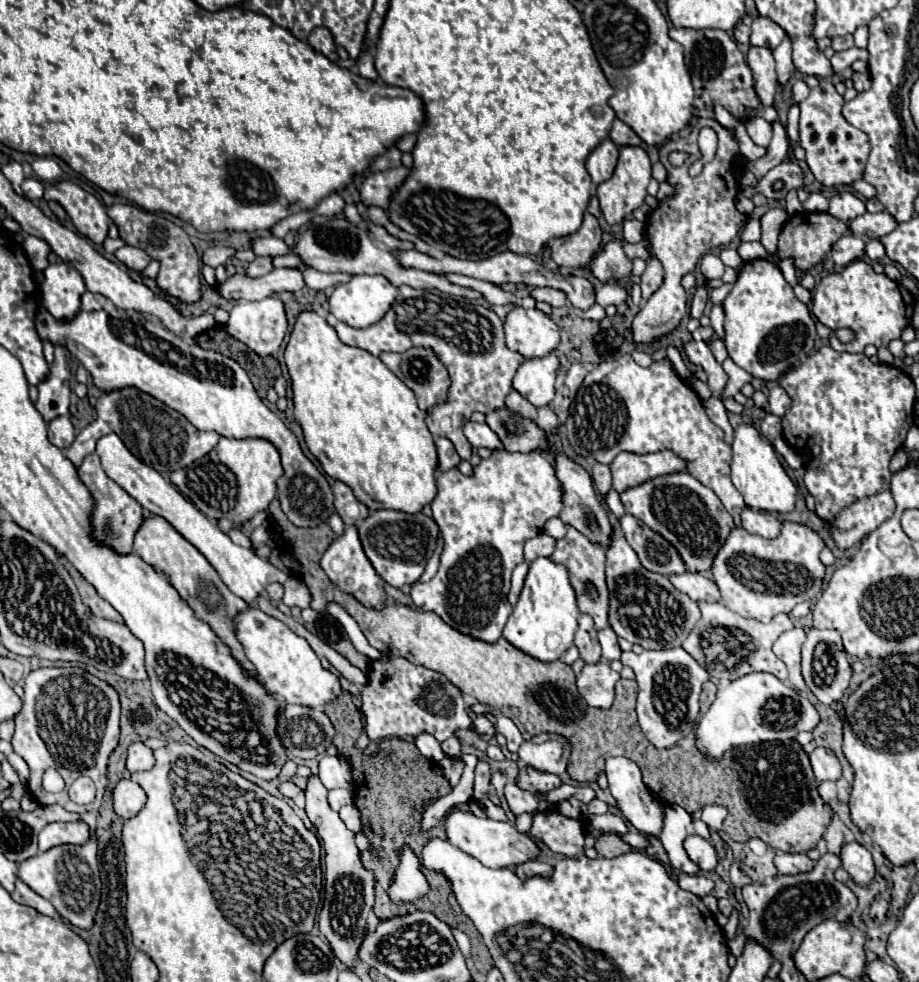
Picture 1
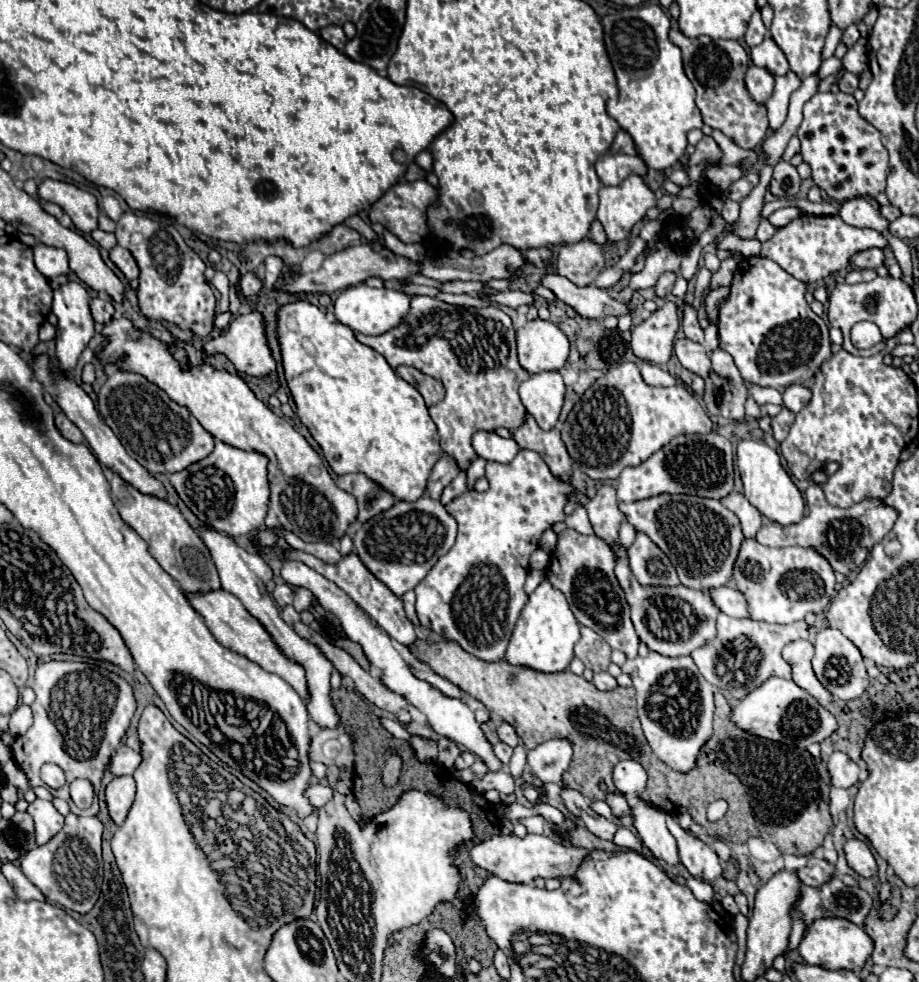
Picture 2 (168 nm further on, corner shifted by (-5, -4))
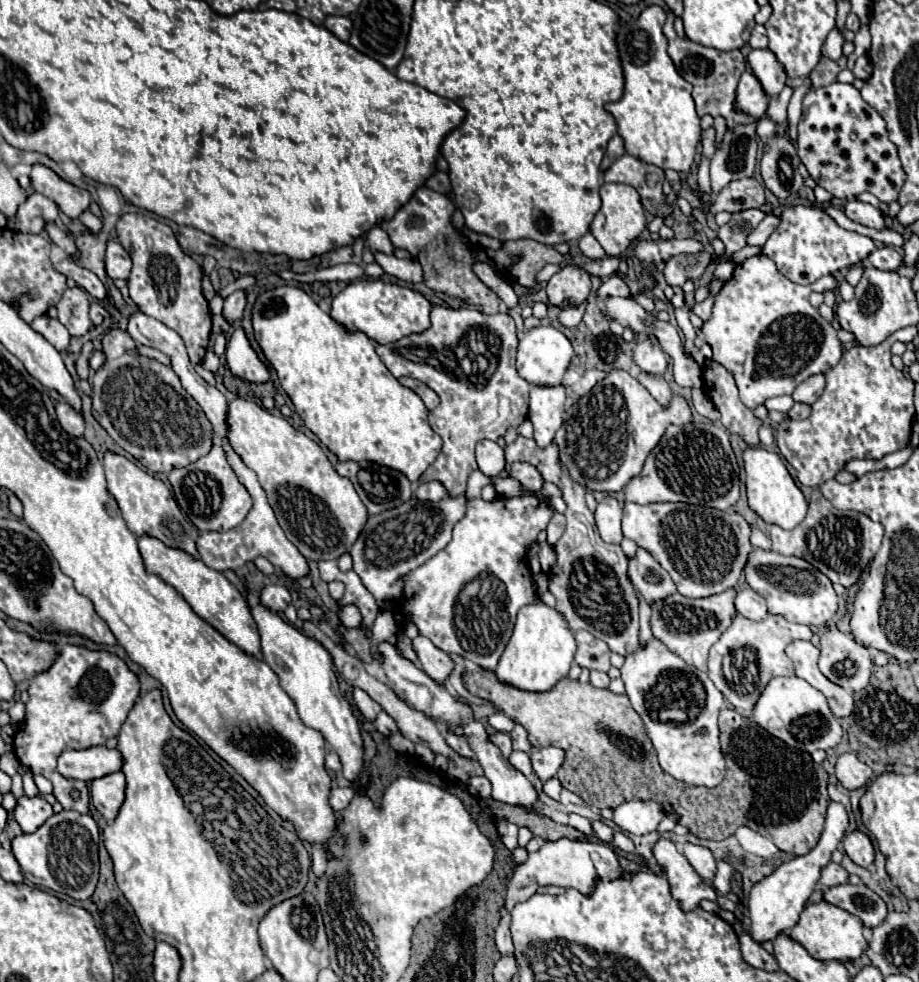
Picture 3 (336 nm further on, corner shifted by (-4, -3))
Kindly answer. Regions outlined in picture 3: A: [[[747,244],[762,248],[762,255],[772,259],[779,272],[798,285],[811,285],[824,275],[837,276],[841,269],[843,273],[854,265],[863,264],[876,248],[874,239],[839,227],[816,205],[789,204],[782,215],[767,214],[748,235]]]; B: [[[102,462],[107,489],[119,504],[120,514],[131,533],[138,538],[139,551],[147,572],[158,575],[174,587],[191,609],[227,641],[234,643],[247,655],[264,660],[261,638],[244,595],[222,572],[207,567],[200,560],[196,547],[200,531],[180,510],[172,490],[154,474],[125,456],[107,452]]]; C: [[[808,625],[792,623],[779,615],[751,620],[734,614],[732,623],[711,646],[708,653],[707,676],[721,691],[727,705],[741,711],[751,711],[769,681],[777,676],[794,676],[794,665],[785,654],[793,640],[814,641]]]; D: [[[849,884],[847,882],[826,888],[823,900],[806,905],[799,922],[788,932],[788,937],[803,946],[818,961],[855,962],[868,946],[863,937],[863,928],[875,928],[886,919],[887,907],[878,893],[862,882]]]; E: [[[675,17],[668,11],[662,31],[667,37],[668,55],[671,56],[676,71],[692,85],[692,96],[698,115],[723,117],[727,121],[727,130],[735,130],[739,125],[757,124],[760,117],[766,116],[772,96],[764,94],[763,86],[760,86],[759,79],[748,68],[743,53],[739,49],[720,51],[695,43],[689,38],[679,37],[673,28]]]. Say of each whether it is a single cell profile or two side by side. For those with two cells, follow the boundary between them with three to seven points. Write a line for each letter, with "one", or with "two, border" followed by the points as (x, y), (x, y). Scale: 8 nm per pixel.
A: two, border (782, 215), (780, 222), (762, 244), (762, 247)
B: two, border (138, 538), (143, 535), (158, 538), (168, 546), (179, 548), (199, 560)
C: one
D: two, border (823, 900), (854, 914), (864, 926)
E: two, border (748, 69), (740, 76), (735, 87), (734, 106), (738, 110), (758, 119)

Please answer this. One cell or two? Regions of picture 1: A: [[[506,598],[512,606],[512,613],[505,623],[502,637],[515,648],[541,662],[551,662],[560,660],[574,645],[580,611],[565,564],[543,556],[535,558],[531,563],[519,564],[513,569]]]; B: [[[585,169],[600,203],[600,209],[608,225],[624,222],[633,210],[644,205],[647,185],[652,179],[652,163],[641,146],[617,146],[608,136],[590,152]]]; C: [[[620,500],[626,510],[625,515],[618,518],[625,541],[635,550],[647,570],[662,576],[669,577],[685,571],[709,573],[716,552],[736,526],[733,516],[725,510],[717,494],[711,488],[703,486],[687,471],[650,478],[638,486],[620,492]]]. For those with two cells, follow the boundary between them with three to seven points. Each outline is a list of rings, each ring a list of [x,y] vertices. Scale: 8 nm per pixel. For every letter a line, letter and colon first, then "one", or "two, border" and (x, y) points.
A: two, border (528, 563), (522, 587), (513, 607)
B: two, border (618, 146), (618, 157), (612, 173), (607, 179), (594, 186)
C: two, border (626, 513), (631, 513), (657, 531), (678, 552), (687, 570)

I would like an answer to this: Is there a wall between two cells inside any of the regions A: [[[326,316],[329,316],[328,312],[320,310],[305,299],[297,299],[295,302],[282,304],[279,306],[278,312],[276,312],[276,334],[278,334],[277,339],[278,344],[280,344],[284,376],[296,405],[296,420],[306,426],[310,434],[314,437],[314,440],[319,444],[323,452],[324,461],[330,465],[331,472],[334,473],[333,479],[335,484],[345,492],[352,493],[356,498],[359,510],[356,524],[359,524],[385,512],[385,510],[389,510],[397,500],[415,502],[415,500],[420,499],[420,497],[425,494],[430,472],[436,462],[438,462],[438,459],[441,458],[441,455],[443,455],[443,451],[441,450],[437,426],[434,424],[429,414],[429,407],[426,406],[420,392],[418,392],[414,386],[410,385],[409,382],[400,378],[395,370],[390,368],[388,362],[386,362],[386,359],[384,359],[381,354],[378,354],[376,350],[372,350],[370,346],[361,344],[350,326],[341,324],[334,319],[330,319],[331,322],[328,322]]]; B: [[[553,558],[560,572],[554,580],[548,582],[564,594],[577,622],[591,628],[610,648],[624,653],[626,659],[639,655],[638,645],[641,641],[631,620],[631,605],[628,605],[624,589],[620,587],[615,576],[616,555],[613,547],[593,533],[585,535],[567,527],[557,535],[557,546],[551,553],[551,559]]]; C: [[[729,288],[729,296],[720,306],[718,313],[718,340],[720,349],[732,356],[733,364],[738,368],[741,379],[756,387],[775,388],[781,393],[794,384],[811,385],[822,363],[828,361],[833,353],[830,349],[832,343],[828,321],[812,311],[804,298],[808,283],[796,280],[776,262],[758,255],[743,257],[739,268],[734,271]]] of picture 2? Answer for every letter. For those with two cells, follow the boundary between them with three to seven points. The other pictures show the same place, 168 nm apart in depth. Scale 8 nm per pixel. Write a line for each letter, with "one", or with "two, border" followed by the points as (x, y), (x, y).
A: two, border (334, 473), (343, 474), (357, 471), (365, 473), (385, 487), (397, 499)
B: one
C: one

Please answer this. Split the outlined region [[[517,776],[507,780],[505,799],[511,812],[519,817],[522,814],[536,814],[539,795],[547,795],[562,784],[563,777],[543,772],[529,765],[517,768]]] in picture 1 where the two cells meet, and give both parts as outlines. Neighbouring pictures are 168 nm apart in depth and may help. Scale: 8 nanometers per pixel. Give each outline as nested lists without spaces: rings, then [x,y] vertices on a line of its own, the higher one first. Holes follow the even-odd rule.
[[[529,765],[517,768],[514,773],[517,773],[517,776],[512,776],[516,788],[536,797],[547,795],[551,790],[559,787],[563,779],[556,774],[543,772]]]
[[[508,779],[505,786],[505,799],[511,812],[519,817],[522,814],[536,814],[538,811],[538,797],[530,795],[526,791],[520,791],[516,788],[513,779]]]

